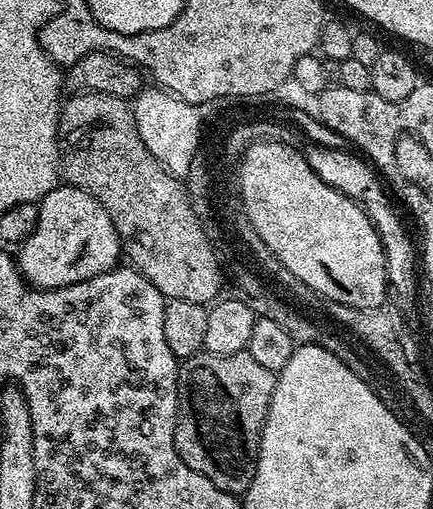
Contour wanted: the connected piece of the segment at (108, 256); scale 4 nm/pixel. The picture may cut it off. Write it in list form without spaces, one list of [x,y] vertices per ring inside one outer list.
[[[64,182],[54,190],[50,190],[50,194],[46,194],[44,199],[39,201],[38,207],[40,213],[36,219],[36,228],[18,248],[20,272],[33,288],[65,288],[94,278],[98,274],[111,272],[121,263],[120,235],[110,222],[110,214],[106,214],[102,202],[98,202],[94,194],[86,194],[86,190]]]

